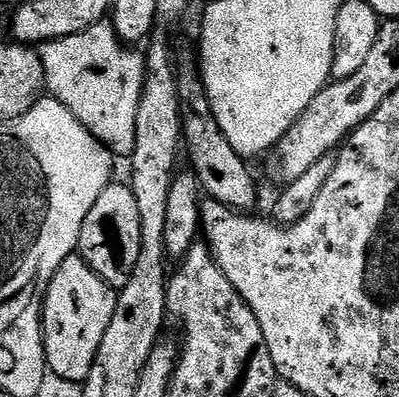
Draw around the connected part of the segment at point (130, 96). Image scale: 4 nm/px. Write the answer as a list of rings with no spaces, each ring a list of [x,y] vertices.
[[[100,22],[89,26],[81,34],[73,34],[64,40],[49,40],[38,49],[41,62],[45,66],[47,75],[46,91],[50,99],[61,102],[93,138],[101,141],[108,150],[119,158],[130,157],[135,149],[135,135],[137,134],[137,106],[141,98],[141,90],[147,73],[147,61],[142,51],[134,47],[125,46],[115,32],[114,24]]]

